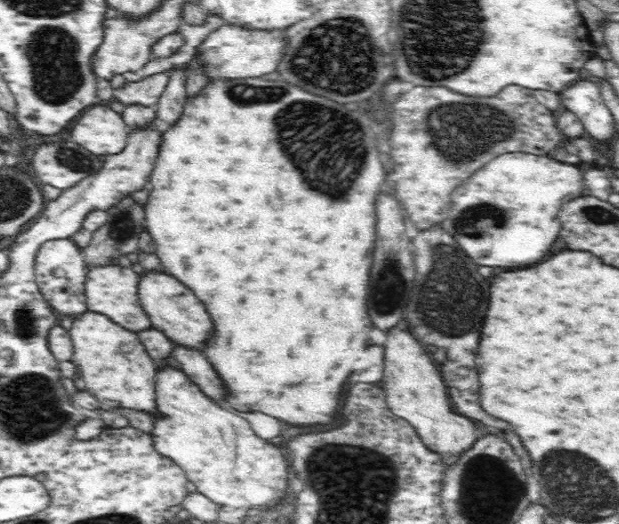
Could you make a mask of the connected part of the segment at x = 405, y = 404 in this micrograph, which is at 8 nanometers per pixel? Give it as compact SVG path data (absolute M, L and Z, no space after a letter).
M397 327L391 328L387 332L387 340L385 340L385 374L383 374L383 390L386 394L386 404L393 411L394 415L407 420L413 425L413 428L420 433L421 441L425 445L430 446L436 453L441 456L456 456L459 457L466 449L469 449L481 434L475 434L475 427L479 430L480 424L475 423L465 416L458 415L449 404L449 395L446 394L445 383L441 378L440 369L436 367L435 362L431 362L432 357L425 354L418 340L413 338L409 332L399 330Z

